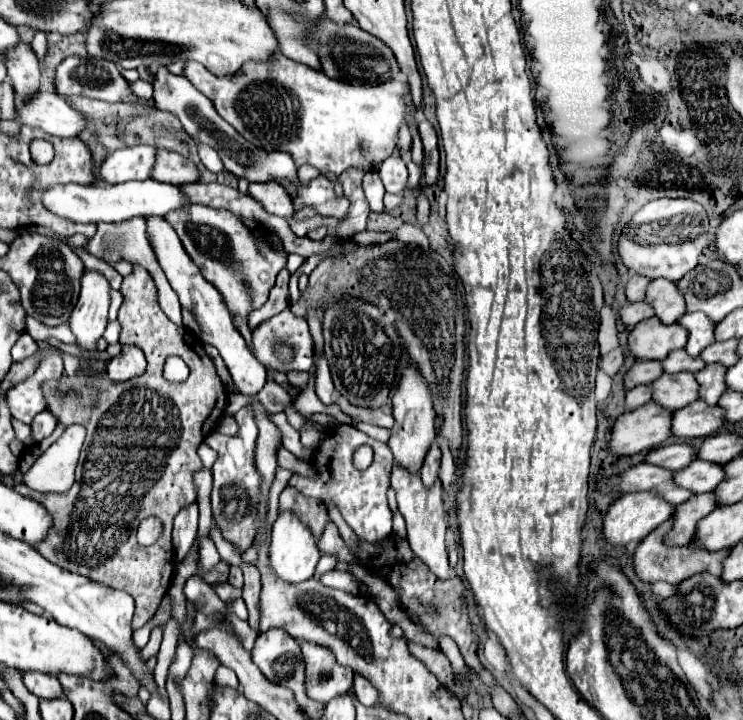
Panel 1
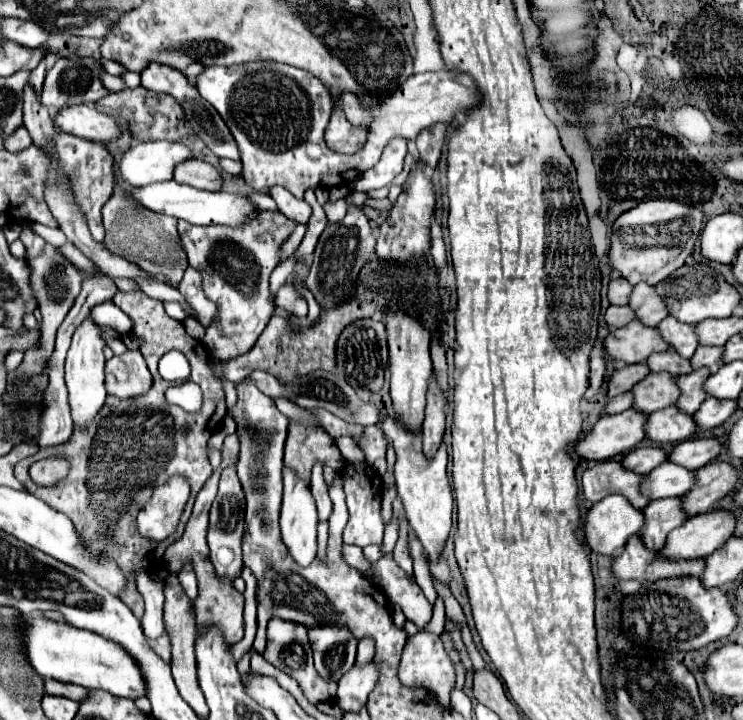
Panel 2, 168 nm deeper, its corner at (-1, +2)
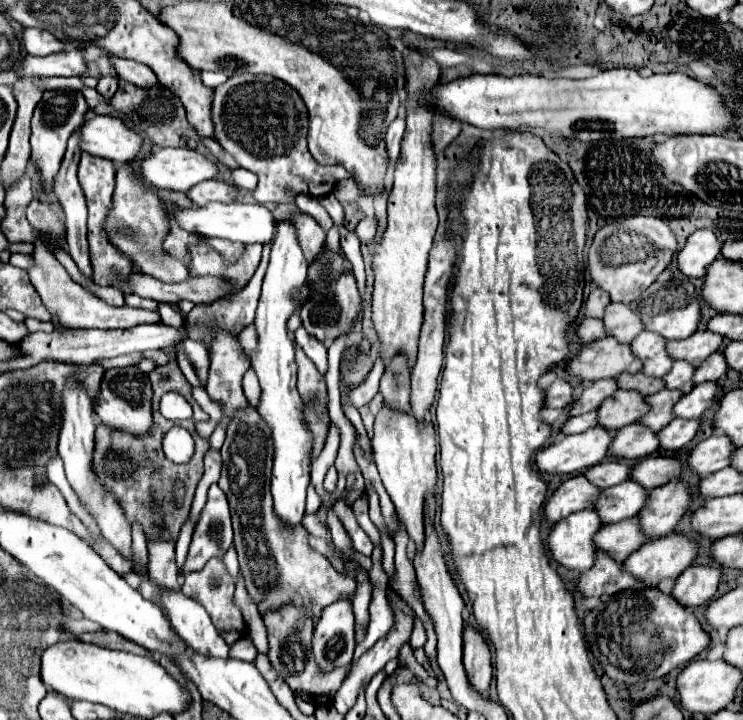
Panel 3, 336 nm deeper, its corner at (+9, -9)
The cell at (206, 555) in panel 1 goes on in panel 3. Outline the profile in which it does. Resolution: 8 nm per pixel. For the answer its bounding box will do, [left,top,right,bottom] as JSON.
[223,545,239,580]

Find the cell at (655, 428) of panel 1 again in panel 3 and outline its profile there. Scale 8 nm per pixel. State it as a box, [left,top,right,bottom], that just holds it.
[537,426,613,474]

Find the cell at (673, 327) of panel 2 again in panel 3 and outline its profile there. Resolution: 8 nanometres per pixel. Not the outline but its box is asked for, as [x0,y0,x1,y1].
[631,330,673,378]

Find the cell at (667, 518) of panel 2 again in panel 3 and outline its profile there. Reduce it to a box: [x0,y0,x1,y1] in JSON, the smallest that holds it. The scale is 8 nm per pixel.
[595,518,649,564]

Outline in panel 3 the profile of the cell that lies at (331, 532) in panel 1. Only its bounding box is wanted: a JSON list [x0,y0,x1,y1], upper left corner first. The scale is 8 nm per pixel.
[307,486,321,514]

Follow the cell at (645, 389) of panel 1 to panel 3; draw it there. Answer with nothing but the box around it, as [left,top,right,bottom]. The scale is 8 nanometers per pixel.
[563,412,597,434]

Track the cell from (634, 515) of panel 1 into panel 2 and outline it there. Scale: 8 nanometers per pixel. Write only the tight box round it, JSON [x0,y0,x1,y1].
[583,495,643,557]

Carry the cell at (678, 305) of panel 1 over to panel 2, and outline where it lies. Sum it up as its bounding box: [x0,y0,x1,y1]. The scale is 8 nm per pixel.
[629,283,667,327]

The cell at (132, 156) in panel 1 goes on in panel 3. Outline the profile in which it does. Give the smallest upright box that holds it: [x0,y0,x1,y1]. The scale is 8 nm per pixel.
[139,148,217,192]

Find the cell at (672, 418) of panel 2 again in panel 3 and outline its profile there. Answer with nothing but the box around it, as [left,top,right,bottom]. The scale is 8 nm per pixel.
[609,422,659,460]

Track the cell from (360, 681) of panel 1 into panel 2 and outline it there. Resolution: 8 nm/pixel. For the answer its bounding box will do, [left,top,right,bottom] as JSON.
[357,637,375,665]

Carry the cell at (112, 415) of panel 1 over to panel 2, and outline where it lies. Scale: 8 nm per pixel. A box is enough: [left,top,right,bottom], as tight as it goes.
[15,291,227,619]

